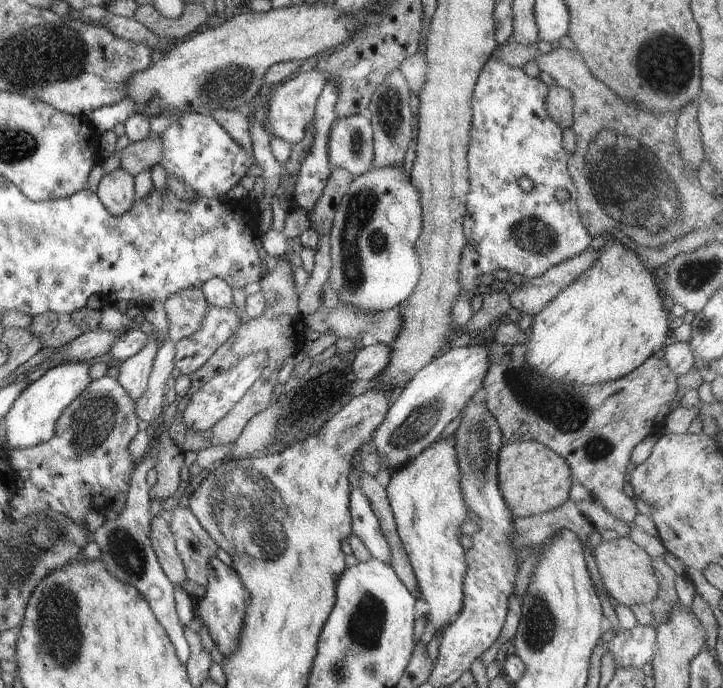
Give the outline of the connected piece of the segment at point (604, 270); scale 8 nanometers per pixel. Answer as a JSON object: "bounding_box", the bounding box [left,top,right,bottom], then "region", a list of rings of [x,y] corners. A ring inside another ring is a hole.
{"bounding_box":[525,240,669,385],"region":[[[608,240],[598,250],[595,264],[533,316],[530,336],[525,343],[526,364],[534,373],[544,378],[560,380],[562,385],[600,384],[632,372],[649,356],[665,347],[664,342],[669,331],[668,314],[664,310],[660,290],[654,280],[652,268],[640,260],[634,250],[622,242]]]}

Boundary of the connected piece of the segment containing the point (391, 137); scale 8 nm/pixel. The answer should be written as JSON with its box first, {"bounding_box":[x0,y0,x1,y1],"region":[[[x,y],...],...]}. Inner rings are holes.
{"bounding_box":[370,66,414,168],"region":[[[396,66],[396,68],[376,86],[374,94],[372,94],[372,102],[370,102],[372,116],[370,122],[372,122],[374,132],[373,166],[376,166],[376,168],[401,166],[404,162],[408,144],[410,144],[410,140],[412,140],[412,136],[414,136],[414,128],[412,128],[414,114],[410,110],[410,94],[408,82],[404,80],[400,66]]]}

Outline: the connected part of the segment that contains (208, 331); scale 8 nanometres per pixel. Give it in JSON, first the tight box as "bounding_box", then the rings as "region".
{"bounding_box":[175,301,245,375],"region":[[[233,301],[226,308],[210,306],[202,326],[192,336],[177,342],[175,368],[188,375],[198,370],[242,326],[245,317]]]}

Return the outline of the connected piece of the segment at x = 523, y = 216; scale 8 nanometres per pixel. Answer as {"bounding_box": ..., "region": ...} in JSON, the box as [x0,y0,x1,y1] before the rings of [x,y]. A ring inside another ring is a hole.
{"bounding_box":[458,58,593,295],"region":[[[490,58],[480,70],[472,93],[473,115],[467,152],[470,192],[463,218],[466,246],[462,248],[458,266],[460,287],[468,294],[474,295],[473,290],[479,286],[476,268],[482,264],[482,258],[490,258],[490,268],[508,270],[531,279],[590,248],[593,236],[580,220],[578,190],[568,168],[570,154],[562,146],[563,129],[550,118],[546,110],[546,96],[548,86],[539,77],[528,76],[522,66],[510,66],[502,60]],[[521,178],[532,182],[533,188],[529,192],[520,187]],[[560,190],[568,194],[568,198],[562,202],[558,200]]]}

